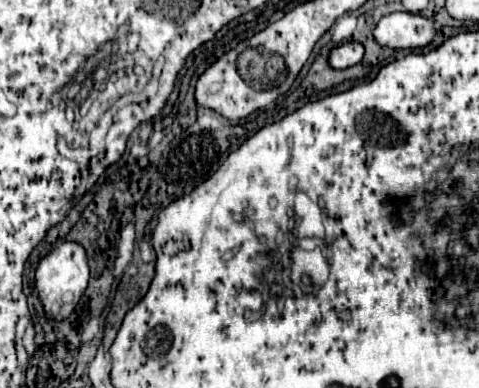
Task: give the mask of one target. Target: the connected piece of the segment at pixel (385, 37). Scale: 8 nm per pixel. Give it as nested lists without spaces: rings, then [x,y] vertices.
[[[391,12],[377,22],[373,36],[387,48],[417,48],[427,46],[433,40],[435,28],[429,18],[419,14]]]

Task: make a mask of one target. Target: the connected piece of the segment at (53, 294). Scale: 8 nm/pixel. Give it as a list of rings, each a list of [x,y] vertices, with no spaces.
[[[63,242],[61,246],[53,248],[39,262],[37,276],[35,276],[35,290],[39,292],[39,300],[45,308],[47,318],[65,320],[77,306],[79,298],[83,296],[87,282],[89,282],[89,260],[85,248],[79,242]]]

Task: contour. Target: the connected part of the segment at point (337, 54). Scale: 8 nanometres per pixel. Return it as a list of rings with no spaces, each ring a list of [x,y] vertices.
[[[343,42],[329,52],[327,64],[335,70],[343,70],[357,64],[361,58],[363,58],[363,46],[359,42]]]

